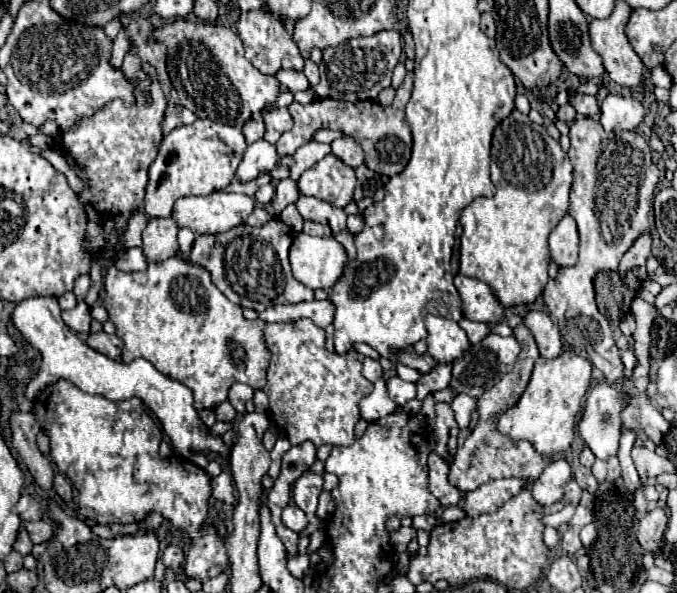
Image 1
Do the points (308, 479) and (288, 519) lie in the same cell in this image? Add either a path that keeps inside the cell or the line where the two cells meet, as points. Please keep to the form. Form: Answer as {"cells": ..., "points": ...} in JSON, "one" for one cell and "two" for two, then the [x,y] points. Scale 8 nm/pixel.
{"cells":"two","points":[[291,500],[305,512],[308,518],[308,525],[301,534]]}

